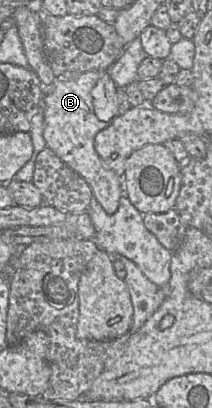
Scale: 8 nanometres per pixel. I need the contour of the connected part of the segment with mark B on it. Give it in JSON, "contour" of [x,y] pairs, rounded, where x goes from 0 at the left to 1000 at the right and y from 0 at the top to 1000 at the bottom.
{"contour":[[[425,174],[335,196],[259,196],[241,211],[203,213],[222,216],[198,238],[208,270],[203,333],[217,360],[236,363],[316,407],[368,424],[415,449],[439,483],[509,527],[542,522],[557,512],[566,485],[580,478],[580,441],[481,397],[448,368],[443,341],[467,321],[509,311],[524,297],[557,284],[547,208],[509,174]]]}

